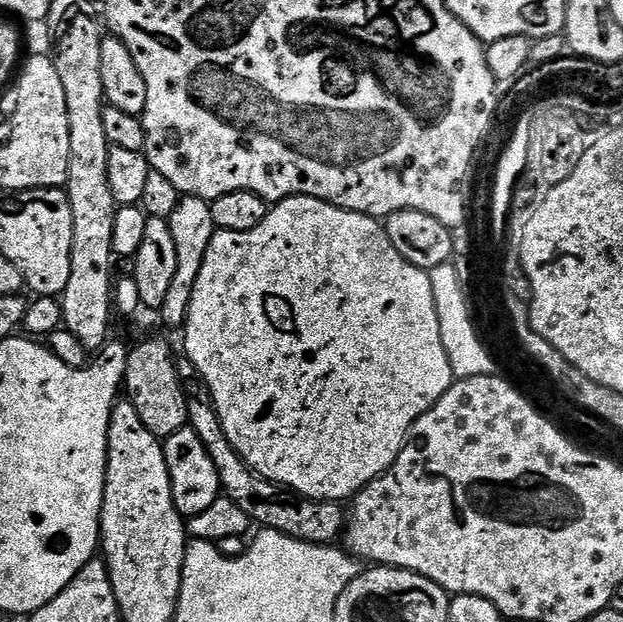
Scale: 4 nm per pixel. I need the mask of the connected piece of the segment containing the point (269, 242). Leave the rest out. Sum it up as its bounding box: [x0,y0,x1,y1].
[182,197,454,503]

